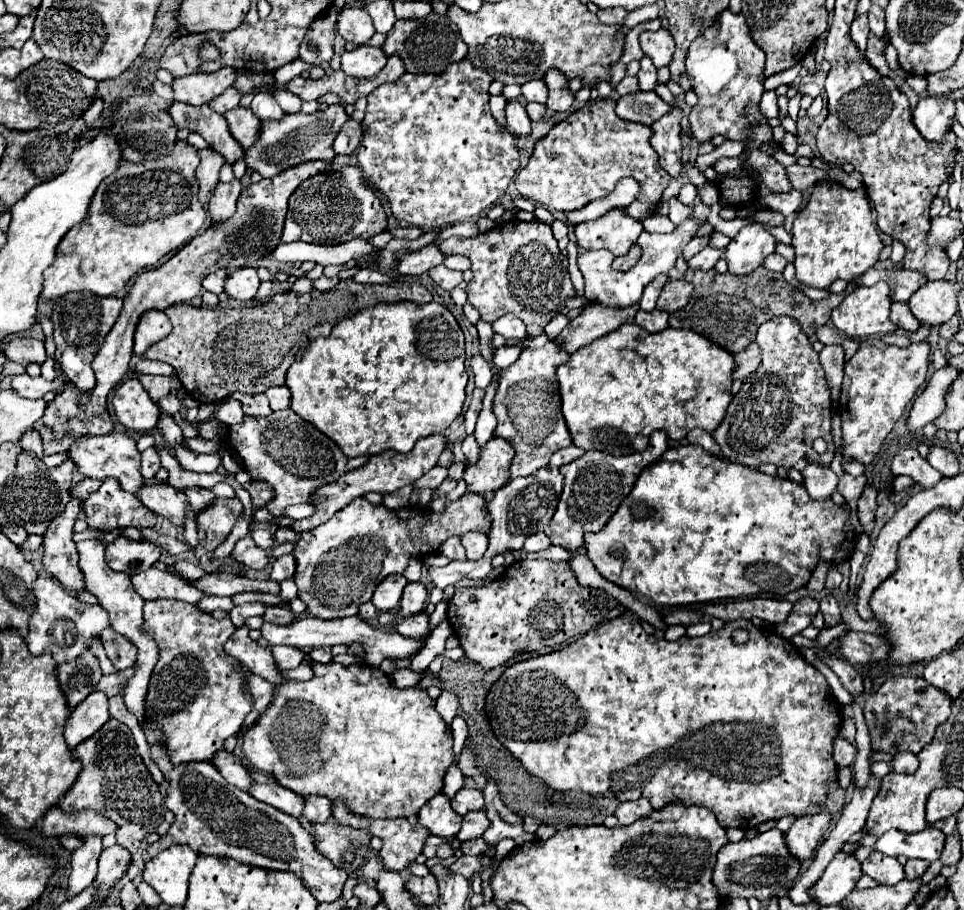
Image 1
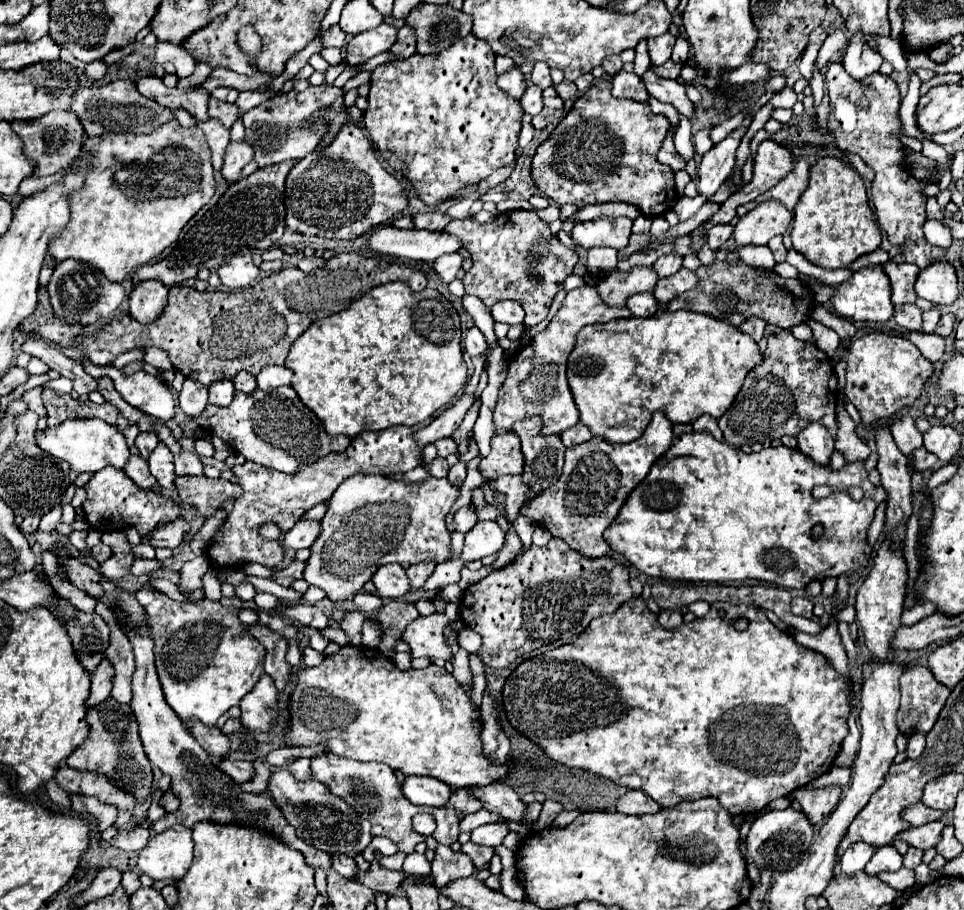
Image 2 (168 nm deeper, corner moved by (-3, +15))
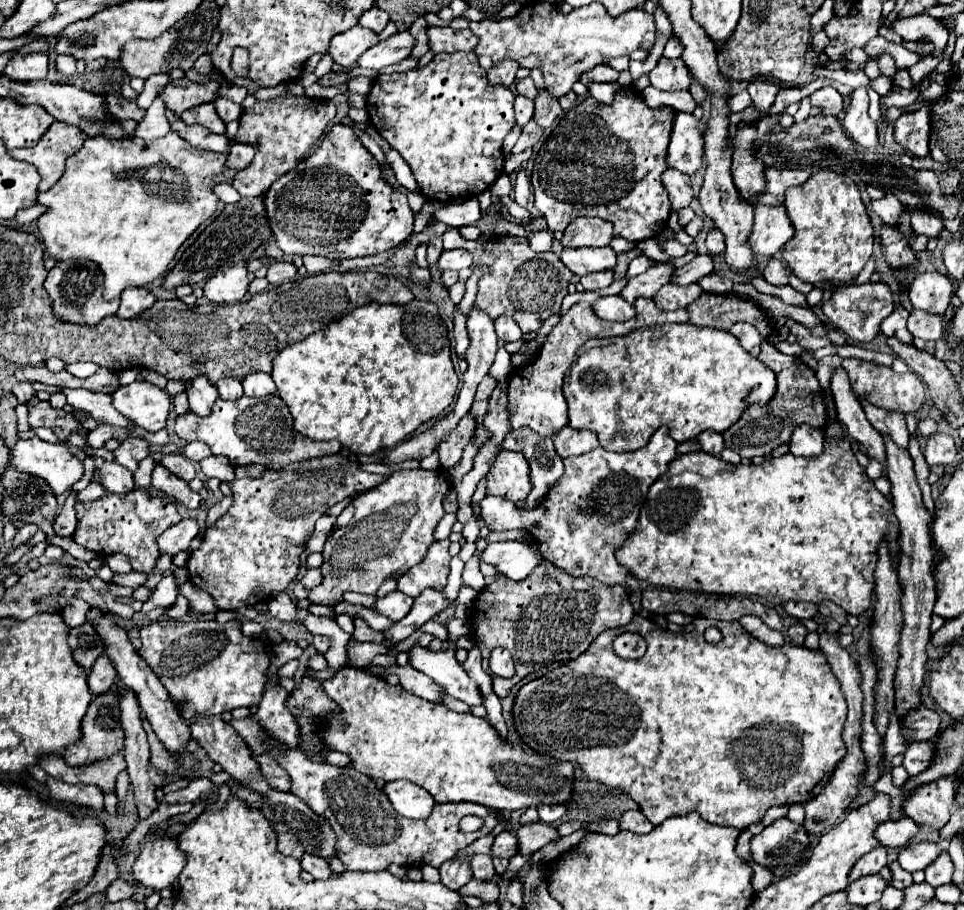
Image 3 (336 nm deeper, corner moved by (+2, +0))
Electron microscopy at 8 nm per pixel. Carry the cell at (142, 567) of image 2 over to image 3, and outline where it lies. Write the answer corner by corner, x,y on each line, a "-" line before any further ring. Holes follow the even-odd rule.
123,553
109,555
109,557
107,557
107,565
111,567
111,571
117,571
117,573
131,573
131,571
133,571
127,555
123,555

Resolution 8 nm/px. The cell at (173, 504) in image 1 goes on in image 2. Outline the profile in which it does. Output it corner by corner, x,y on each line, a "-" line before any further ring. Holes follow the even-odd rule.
132,454
132,456
128,458
128,464
124,464
122,472
124,472
134,484
138,484
138,486
144,488
144,490
156,488
156,480
154,480
154,476
152,476
150,470
148,470
148,462
146,462
144,458
140,458
140,456
134,456
134,454

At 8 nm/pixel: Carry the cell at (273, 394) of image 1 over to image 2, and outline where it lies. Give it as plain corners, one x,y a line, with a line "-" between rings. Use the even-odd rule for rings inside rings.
266,366
260,374
256,374
256,384
260,390
276,388
276,386
288,386
292,380
292,372
284,366

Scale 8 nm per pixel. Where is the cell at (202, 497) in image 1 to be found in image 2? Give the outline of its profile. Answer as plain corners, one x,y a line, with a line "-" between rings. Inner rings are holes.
182,450
182,452
174,454
174,470
176,470
176,474
180,474
180,476
182,476
182,474
200,476
200,474
202,474
202,462
200,462
200,458
198,458
196,454

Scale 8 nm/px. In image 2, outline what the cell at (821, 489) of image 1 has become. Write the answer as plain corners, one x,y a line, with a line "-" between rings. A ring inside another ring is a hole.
810,424
796,436
800,444
800,452
810,456
816,464
828,464
830,456
834,452
834,438
830,432
820,424

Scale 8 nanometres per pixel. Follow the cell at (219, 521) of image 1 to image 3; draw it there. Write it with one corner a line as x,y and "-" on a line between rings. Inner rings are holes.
157,465
153,471
153,487
161,493
165,493
167,497
173,497
175,501
179,501
181,505
185,505
187,509
197,509
201,505
201,495
195,493
183,479
175,477
173,473
169,473
165,467

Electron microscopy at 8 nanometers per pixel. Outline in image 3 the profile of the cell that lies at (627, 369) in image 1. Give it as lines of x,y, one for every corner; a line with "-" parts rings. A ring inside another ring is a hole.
665,323
633,331
625,337
593,339
587,343
595,345
581,349
581,355
571,365
567,383
563,385
569,403
569,427
595,431
601,447
607,451
637,451
647,445
659,425
669,427
671,437
677,443
695,439
705,429
723,433
749,405
749,395
751,403
767,403
775,393
775,373
759,359
751,357
729,331
695,327
689,323

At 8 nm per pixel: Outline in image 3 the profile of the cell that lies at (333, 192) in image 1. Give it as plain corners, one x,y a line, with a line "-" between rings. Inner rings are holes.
333,125
321,145
299,167
275,181
265,193
267,217
279,249
285,255
323,255
329,259
351,259
377,255
403,243
413,233
413,211
407,197
387,187
375,157
363,147
349,125

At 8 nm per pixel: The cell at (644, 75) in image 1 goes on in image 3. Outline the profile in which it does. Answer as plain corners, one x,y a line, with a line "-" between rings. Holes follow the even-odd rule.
673,111
673,131
667,149
667,163
669,167
679,169
681,173
693,175
701,167
703,157
703,131
705,125
695,119
691,113

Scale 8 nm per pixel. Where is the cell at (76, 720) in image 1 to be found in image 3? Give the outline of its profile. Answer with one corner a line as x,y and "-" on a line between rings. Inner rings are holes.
101,655
95,661
95,665
91,667
91,673
89,673
89,679
87,679
89,681
89,691
93,695
107,693
109,687
113,685
113,681
115,681
115,677
117,677
117,671
113,669
111,661
105,655

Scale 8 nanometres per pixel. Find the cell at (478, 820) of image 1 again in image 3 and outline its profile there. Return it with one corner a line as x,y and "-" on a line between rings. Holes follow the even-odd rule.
263,727
261,733
265,753
291,775
291,793
305,799
313,811
325,815
331,827
335,827
335,833
339,835
339,859
347,871
383,871
389,863
407,867
429,863
439,867
441,863
453,859
459,849
487,835
497,825
491,809
477,803
437,803
427,819
407,819
391,807
387,795
369,777
361,775
353,767
335,767
311,761
299,747
287,747
285,743
267,735
-
269,745
275,747
269,749
-
465,815
483,817
485,825
475,833
461,833
459,819

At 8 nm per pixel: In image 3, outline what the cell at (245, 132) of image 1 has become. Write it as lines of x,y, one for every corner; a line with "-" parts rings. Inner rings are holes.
205,103
203,107
195,107
191,111
185,111
181,115
181,119
189,125
193,123
199,123
203,127
207,127
209,131
213,133
219,133
219,135
225,135
225,123
219,119
219,115
215,115
215,107
213,103

